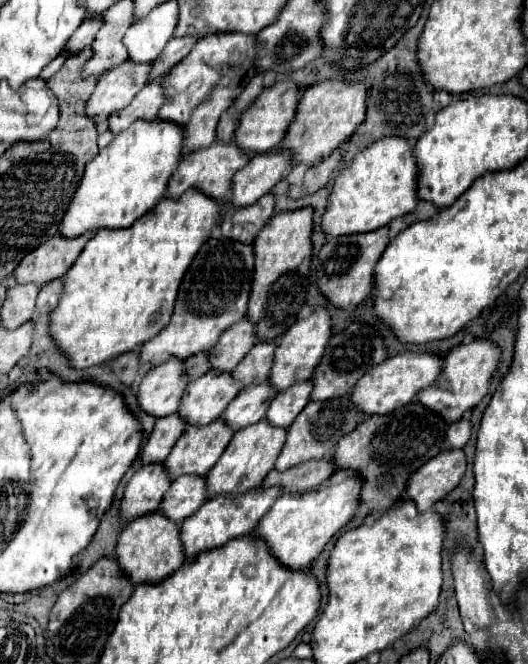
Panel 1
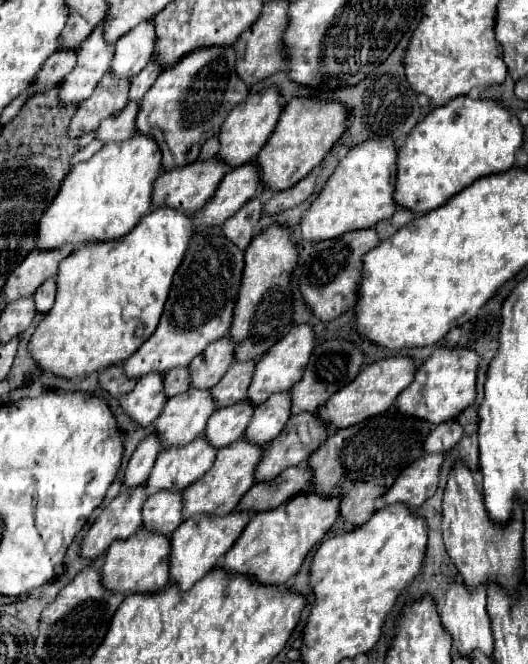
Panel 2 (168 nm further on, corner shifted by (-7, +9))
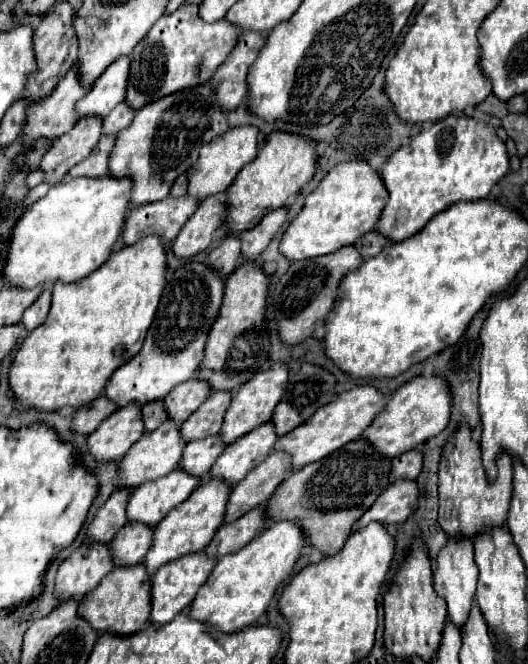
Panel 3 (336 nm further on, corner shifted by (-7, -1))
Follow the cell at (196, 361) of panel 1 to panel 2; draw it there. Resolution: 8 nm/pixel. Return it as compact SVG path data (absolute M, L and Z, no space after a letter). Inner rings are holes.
M173 368L165 374L165 394L169 398L185 392L189 388L189 368Z

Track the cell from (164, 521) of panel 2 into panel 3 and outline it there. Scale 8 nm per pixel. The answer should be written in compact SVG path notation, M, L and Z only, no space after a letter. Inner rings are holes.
M127 522L121 532L111 540L115 566L133 566L143 562L153 544L155 526L141 522Z

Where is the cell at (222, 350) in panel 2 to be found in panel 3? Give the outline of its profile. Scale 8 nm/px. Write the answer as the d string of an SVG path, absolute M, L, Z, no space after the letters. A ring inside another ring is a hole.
M199 376L179 384L165 398L169 418L177 420L177 424L183 424L183 420L187 420L209 396L211 396L211 384Z

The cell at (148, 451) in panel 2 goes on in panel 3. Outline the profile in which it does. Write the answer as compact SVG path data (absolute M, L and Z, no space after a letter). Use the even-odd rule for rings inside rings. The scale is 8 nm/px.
M119 486L111 498L99 508L97 516L89 524L87 538L95 542L109 542L127 524L127 504L131 498L131 488Z

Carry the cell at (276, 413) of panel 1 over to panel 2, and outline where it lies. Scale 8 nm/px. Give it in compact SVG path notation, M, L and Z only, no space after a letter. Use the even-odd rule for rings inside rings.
M289 392L273 394L273 398L259 404L253 412L253 418L251 418L245 434L243 434L247 438L247 442L265 446L273 438L277 438L277 434L285 428L289 416L291 416L289 404L291 404Z

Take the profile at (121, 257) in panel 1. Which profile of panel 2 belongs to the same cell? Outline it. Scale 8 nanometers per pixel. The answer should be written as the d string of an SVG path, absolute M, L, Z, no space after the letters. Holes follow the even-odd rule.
M157 208L149 212L141 222L121 240L117 242L99 242L81 246L79 250L71 252L59 266L57 274L57 298L49 314L39 322L31 340L29 340L29 354L35 364L43 372L51 372L59 378L75 380L89 376L93 372L101 372L109 366L121 366L157 328L169 286L181 258L189 246L193 234L191 218L183 212L173 208ZM127 304L139 306L139 316L133 320L123 320L123 310Z

